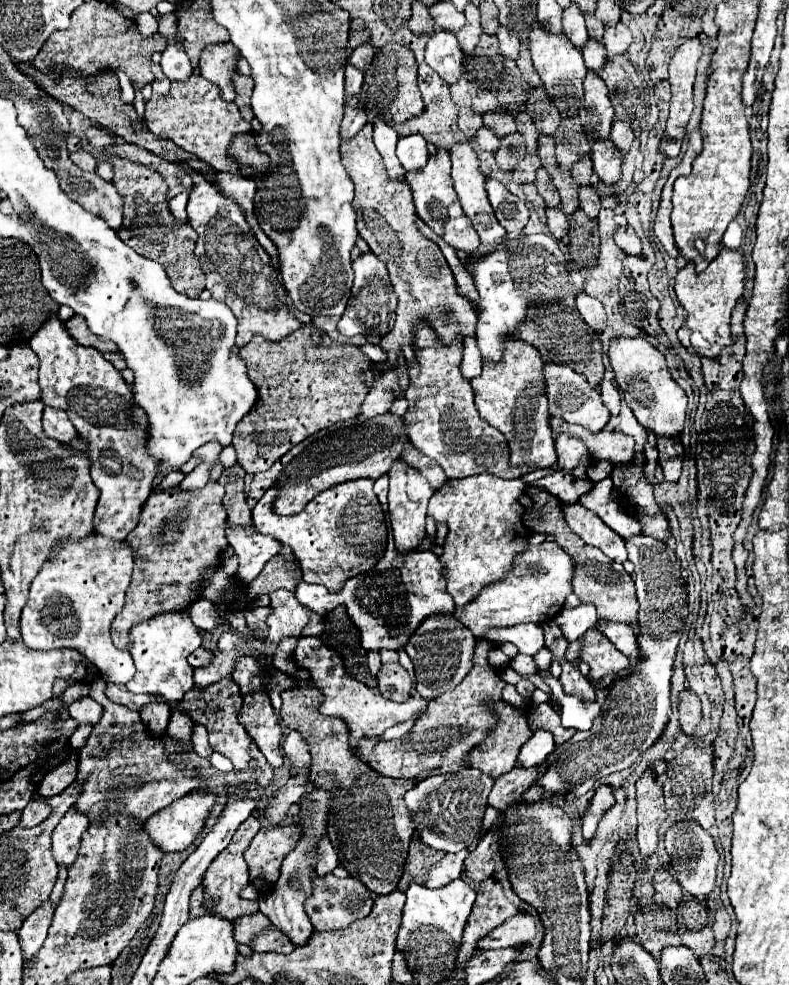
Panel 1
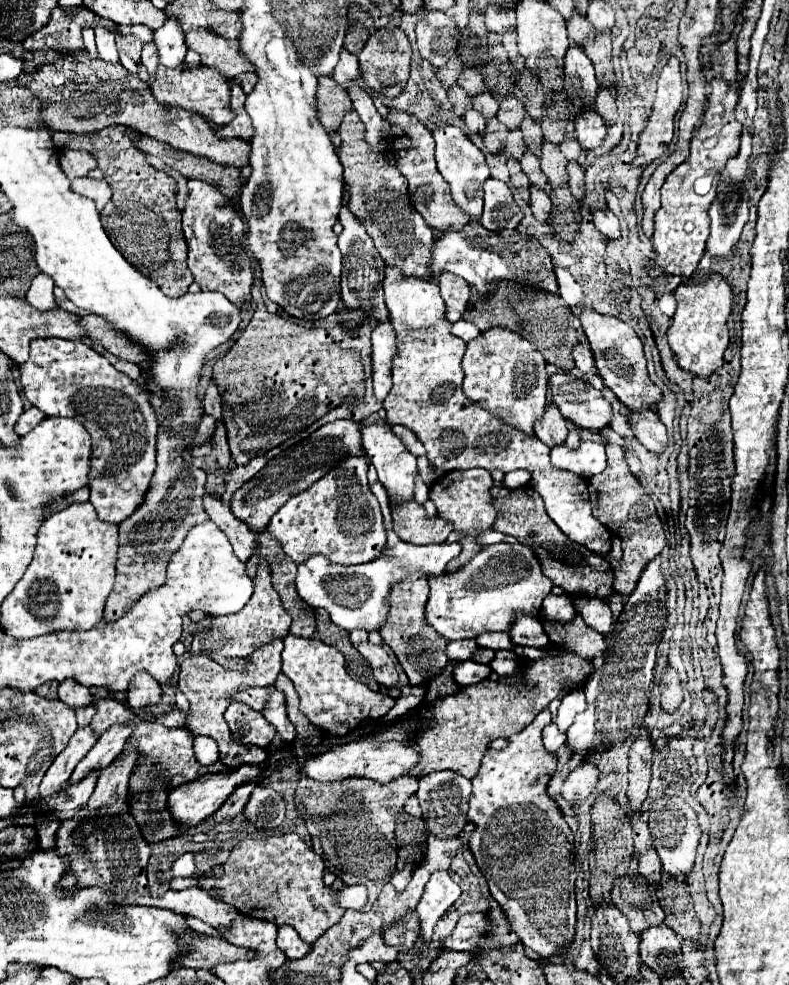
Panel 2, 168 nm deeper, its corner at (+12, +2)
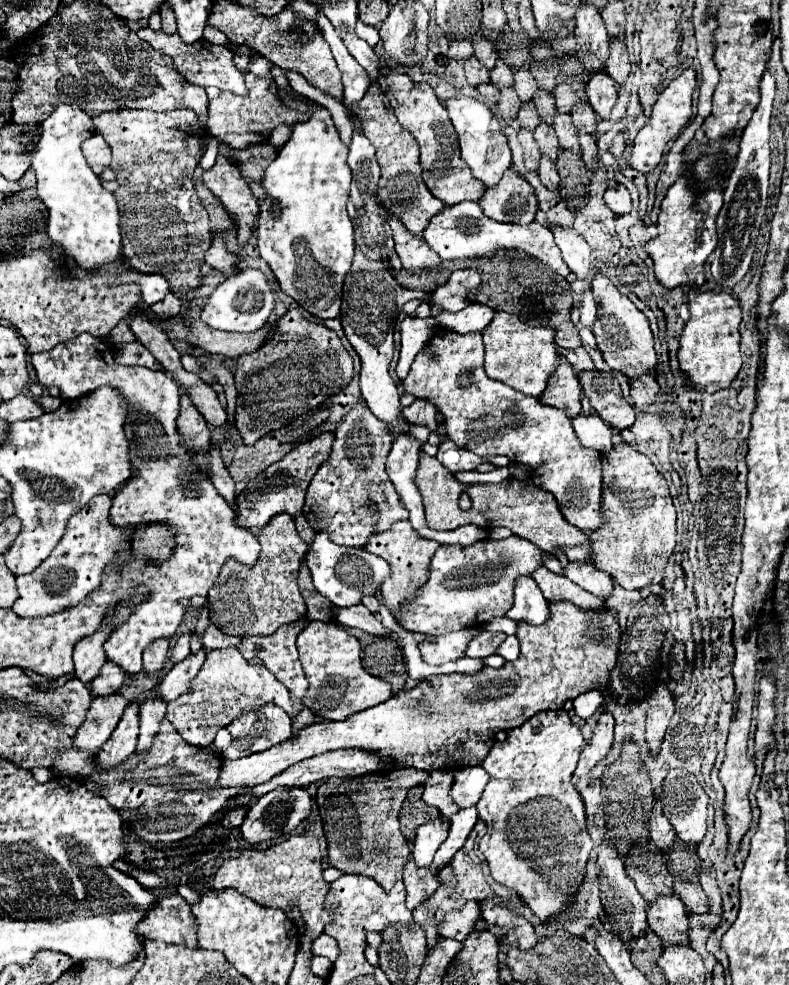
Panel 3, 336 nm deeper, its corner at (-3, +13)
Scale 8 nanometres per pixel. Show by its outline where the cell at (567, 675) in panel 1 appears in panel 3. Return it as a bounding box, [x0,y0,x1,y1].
[506,576,548,624]

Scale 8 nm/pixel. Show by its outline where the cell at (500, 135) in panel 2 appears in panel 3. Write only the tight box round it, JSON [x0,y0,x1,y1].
[498,88,520,124]

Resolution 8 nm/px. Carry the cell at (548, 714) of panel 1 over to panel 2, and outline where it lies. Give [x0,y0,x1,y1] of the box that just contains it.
[543,721,567,753]

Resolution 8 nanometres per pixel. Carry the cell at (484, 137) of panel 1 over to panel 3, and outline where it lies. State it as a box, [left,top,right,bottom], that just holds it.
[478,82,498,106]

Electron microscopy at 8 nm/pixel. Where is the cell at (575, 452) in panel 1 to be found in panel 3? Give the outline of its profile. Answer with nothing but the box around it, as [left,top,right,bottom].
[540,356,582,418]

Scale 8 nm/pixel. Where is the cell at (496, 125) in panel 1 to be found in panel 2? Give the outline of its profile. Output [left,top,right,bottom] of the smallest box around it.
[473,93,499,119]

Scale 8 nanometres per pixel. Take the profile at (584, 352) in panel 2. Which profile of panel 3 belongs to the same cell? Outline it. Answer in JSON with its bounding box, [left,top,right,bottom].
[580,290,596,328]

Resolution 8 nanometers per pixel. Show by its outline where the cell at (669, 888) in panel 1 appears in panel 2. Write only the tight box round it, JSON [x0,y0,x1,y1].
[639,847,661,883]

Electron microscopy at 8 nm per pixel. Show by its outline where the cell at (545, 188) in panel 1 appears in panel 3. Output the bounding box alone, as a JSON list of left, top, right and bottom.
[534,128,558,160]

